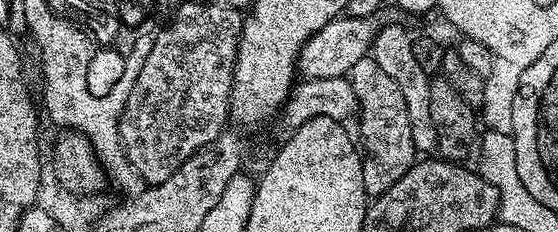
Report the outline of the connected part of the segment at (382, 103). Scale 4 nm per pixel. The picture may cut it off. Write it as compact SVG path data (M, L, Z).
M371 57L355 61L355 65L349 70L347 78L351 85L351 89L355 89L359 120L361 119L361 139L359 135L359 150L361 152L361 164L363 165L363 189L365 190L366 196L376 197L383 193L387 193L387 189L391 189L391 185L395 185L395 181L399 181L399 177L403 177L407 173L407 169L413 166L419 155L415 141L411 141L411 121L407 117L407 101L403 101L403 93L399 93L399 85L395 85L395 81L391 81L391 77L387 77L387 73L383 73L383 69L379 69L379 65Z

